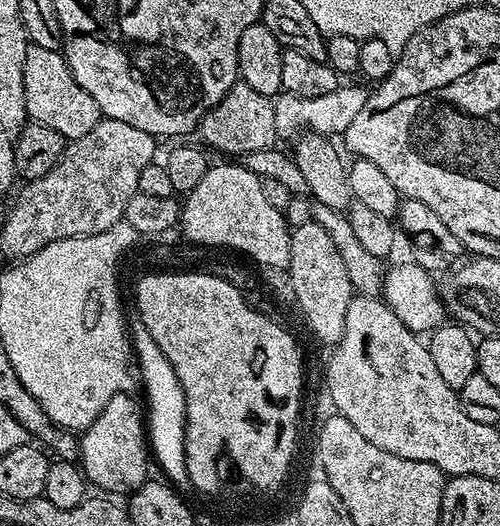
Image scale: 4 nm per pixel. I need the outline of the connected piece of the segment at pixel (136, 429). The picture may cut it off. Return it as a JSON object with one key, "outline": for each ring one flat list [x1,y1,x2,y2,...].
{"outline":[[133,393,115,395,107,403,107,407,103,407,103,411,99,411,95,423,88,425,79,437,79,464,84,472,86,482,90,486,98,485,99,488,106,489,106,491,101,491,109,495,133,493,151,477,151,473,149,473,151,452,147,440,146,414,143,412,142,402,140,400,137,402,135,398]]}

